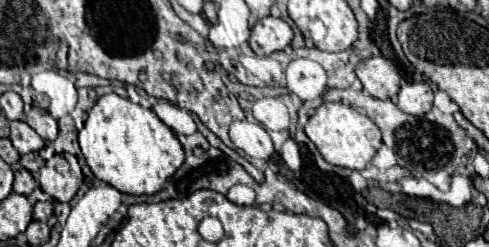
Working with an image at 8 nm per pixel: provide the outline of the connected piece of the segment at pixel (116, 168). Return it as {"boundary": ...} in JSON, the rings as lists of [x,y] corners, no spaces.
{"boundary":[[[117,94],[101,96],[95,102],[95,106],[89,110],[85,126],[79,132],[79,146],[81,146],[81,152],[83,152],[91,172],[95,174],[95,178],[111,184],[113,188],[117,188],[123,194],[133,194],[133,196],[157,194],[163,188],[163,184],[183,164],[183,148],[181,148],[177,136],[171,132],[171,128],[165,126],[153,110],[141,108],[139,104],[133,104],[131,100],[121,98]]]}

